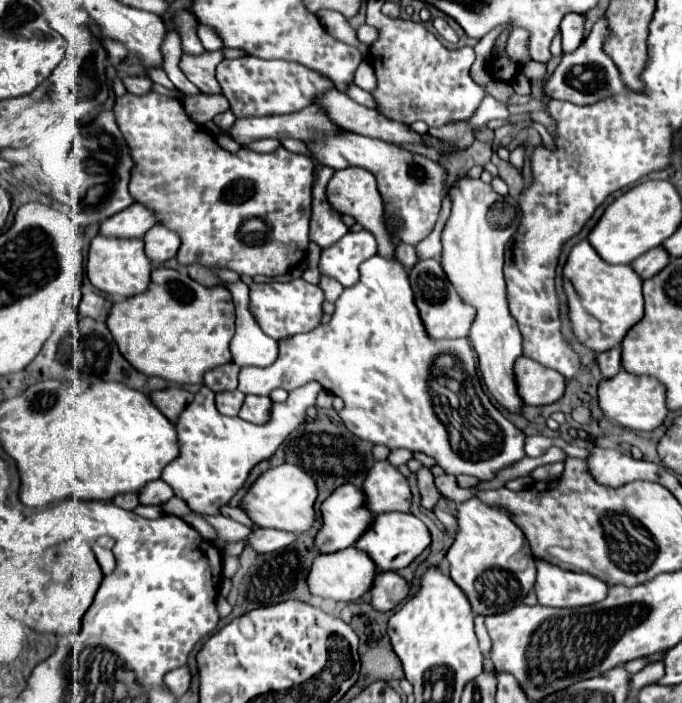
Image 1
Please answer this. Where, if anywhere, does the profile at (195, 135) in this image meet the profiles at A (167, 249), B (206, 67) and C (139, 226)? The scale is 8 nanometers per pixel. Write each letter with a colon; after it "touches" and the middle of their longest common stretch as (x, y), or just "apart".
A: touches (174, 232)
B: apart
C: touches (148, 209)

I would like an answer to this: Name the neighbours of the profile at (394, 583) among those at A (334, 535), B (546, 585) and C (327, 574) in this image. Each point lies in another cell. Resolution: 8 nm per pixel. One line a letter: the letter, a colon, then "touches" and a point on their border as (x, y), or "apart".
A: apart
B: apart
C: touches (371, 584)

